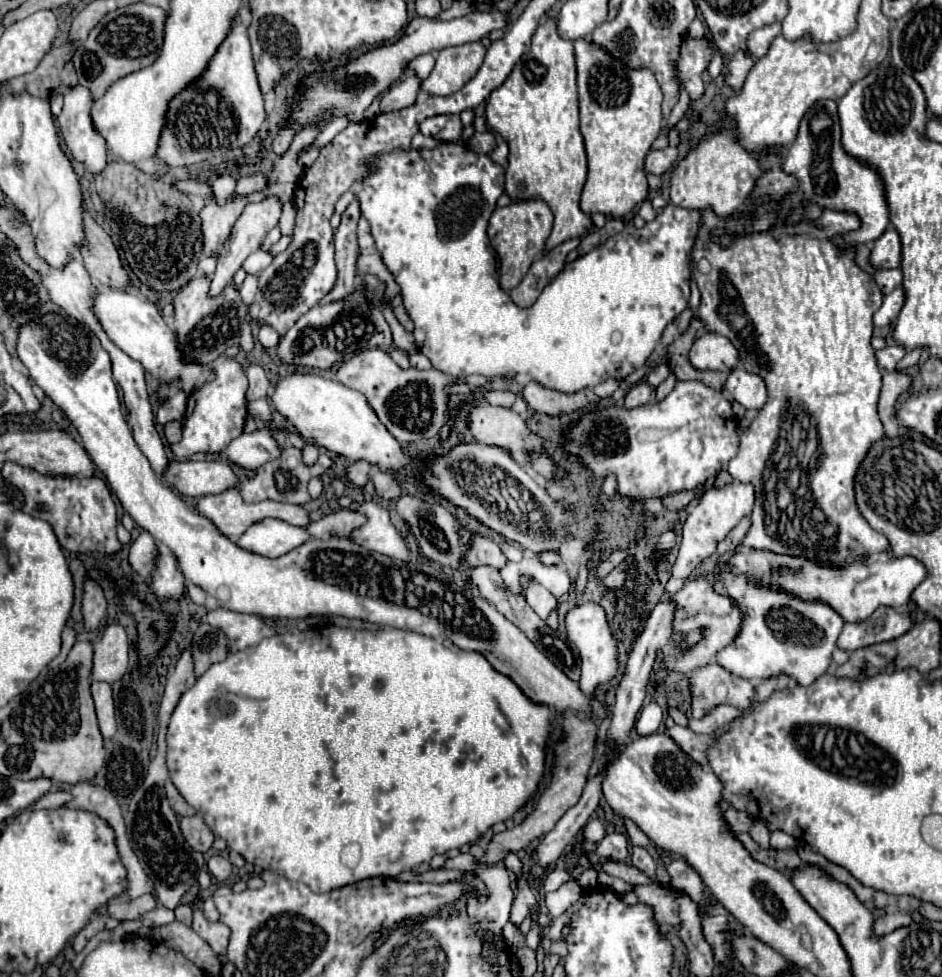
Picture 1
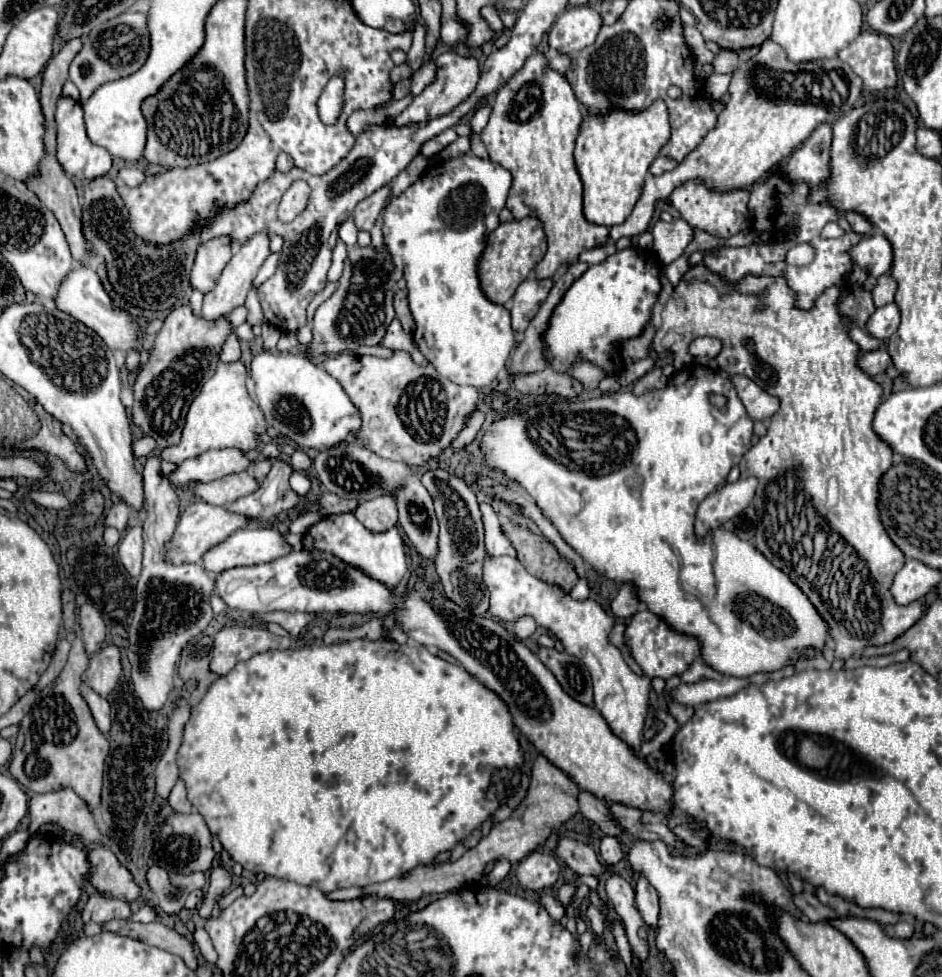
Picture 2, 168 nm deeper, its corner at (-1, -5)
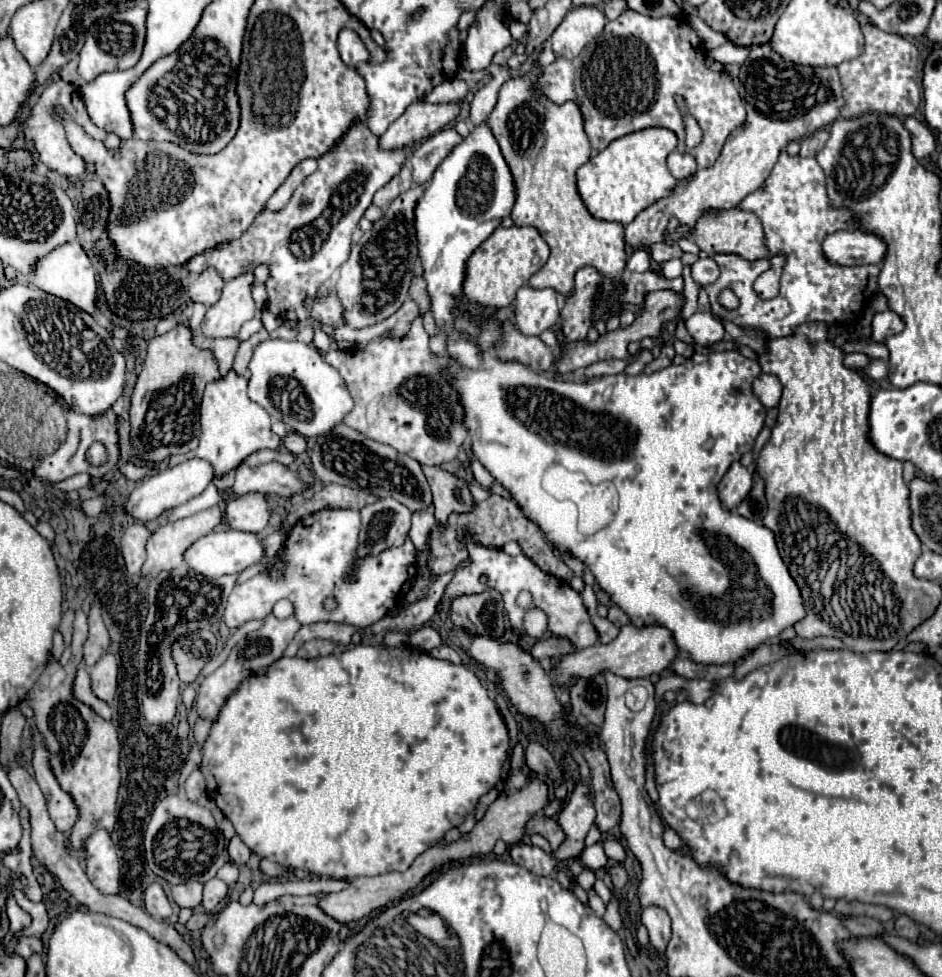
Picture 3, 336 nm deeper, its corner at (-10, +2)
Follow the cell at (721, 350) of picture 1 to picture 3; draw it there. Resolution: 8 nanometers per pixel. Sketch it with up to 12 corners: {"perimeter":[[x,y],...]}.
{"perimeter":[[711,312],[687,318],[687,332],[701,346],[721,342],[723,324]]}

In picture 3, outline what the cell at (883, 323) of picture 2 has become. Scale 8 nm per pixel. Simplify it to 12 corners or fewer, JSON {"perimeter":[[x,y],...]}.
{"perimeter":[[895,312],[875,314],[873,340],[903,330],[903,320]]}

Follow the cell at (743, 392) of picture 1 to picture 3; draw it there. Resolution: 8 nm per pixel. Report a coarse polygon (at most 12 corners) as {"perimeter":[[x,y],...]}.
{"perimeter":[[759,374],[753,392],[765,408],[775,408],[781,398],[779,378]]}

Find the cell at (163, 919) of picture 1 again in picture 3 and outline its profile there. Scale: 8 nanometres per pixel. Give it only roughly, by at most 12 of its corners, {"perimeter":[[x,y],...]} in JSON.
{"perimeter":[[107,830],[85,842],[87,878],[119,892],[119,858]]}

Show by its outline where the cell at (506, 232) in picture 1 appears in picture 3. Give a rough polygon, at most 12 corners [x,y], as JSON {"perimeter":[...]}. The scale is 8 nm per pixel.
{"perimeter":[[499,226],[467,260],[463,296],[505,308],[549,258],[535,228]]}

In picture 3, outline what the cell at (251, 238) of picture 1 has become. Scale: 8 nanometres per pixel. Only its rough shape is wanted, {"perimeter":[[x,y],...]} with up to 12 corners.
{"perimeter":[[245,272],[225,284],[201,322],[205,338],[235,338],[255,316]]}

